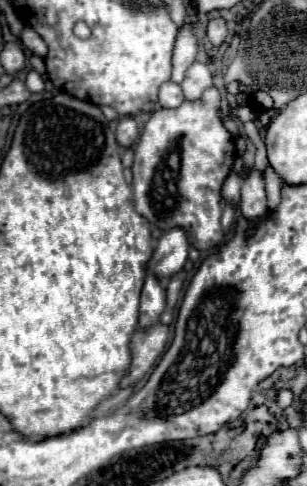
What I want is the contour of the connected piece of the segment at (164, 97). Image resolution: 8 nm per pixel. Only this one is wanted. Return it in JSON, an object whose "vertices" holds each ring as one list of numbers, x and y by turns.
{"vertices":[[165,82,161,88,159,88,159,104,161,106,167,106,167,108,175,108,175,106,181,106,185,100,183,96,183,90,179,84,175,82]]}

